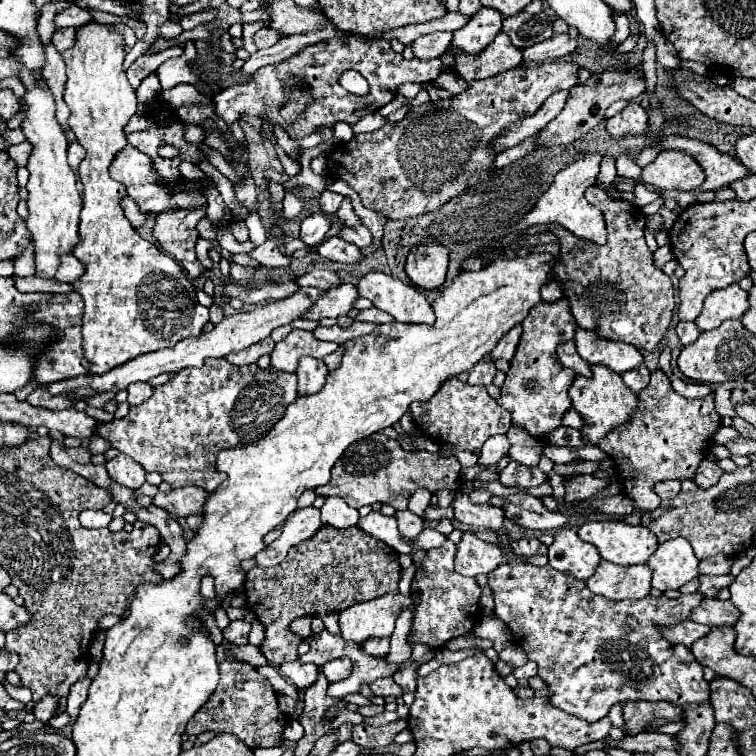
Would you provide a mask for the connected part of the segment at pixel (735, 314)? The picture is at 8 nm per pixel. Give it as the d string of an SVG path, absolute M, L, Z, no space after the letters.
M736 283L718 291L712 291L706 301L702 313L696 317L696 325L700 331L710 331L720 327L726 319L740 319L748 311L748 293L742 291Z

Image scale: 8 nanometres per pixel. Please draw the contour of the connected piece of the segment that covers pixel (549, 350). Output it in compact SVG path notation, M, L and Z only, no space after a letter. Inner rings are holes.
M566 297L548 303L540 301L530 309L528 317L522 321L522 337L514 359L510 361L510 371L502 385L502 397L498 403L512 413L512 423L524 427L534 437L544 437L548 431L560 425L562 415L570 409L568 387L574 381L574 371L566 369L558 361L556 347L562 341L574 339L578 325L570 313L570 303Z

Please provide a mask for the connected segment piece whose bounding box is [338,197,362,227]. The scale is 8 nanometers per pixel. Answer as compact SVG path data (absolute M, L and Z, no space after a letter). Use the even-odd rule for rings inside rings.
M344 197L340 209L338 209L338 219L344 223L344 227L358 227L362 221L356 217L354 209L352 209L352 203L348 197Z

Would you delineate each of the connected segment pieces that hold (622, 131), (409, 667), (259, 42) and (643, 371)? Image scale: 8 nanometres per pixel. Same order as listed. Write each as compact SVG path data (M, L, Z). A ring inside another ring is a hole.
M630 101L620 113L606 119L606 129L612 137L638 135L648 129L648 115L640 103Z
M404 663L398 667L398 671L392 675L394 681L404 689L404 693L416 689L418 679L418 663Z
M260 29L256 35L254 35L254 43L258 49L264 49L264 47L272 47L276 41L280 41L280 35L272 29Z
M640 365L638 369L624 373L622 375L622 381L628 385L630 391L634 391L638 395L642 389L646 389L646 385L650 381L650 371L646 369L646 365Z

